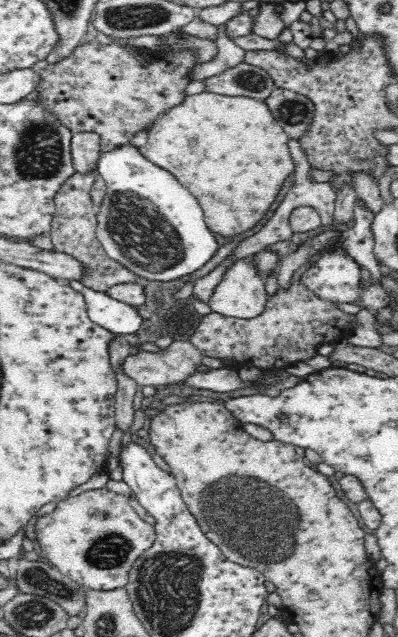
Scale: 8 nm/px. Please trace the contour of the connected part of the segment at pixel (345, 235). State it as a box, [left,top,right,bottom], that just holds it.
[336,202,382,282]

